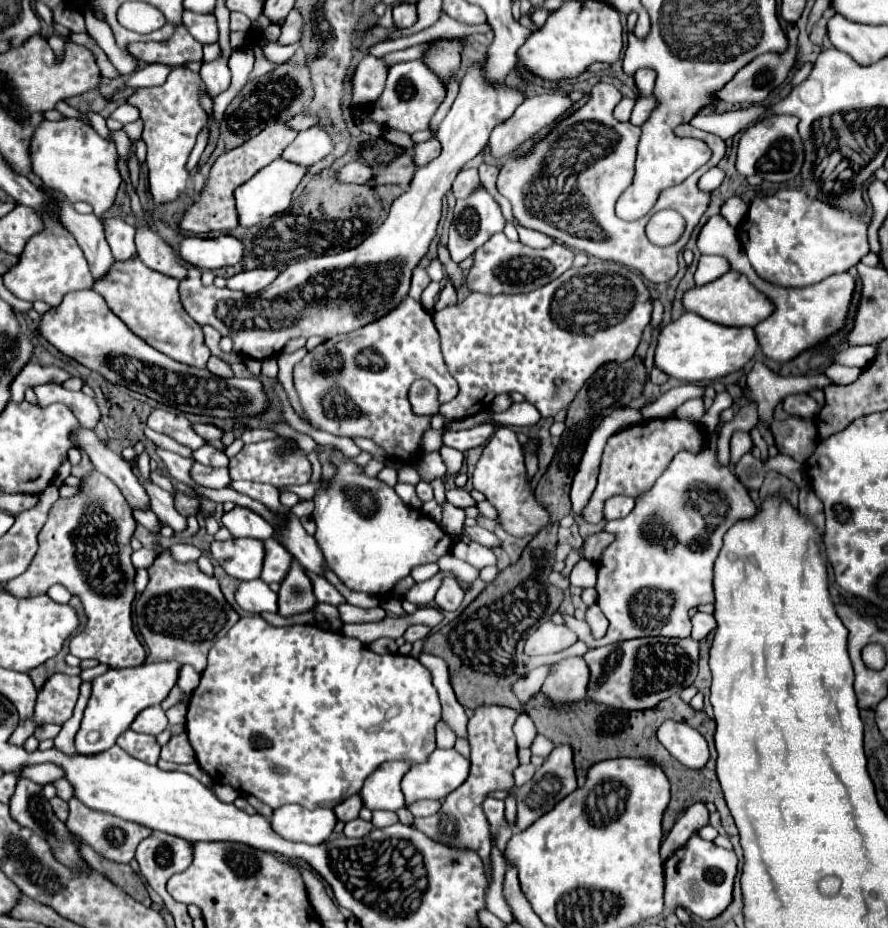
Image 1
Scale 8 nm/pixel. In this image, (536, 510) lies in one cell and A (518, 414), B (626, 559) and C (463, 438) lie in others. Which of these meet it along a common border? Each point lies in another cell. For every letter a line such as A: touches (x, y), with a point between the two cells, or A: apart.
A: touches (503, 425)
B: apart
C: touches (490, 435)

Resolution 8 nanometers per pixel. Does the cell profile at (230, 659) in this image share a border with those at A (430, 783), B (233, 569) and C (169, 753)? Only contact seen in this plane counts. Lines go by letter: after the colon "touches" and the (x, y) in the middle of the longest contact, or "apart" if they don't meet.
A: touches (426, 758)
B: apart
C: touches (191, 745)

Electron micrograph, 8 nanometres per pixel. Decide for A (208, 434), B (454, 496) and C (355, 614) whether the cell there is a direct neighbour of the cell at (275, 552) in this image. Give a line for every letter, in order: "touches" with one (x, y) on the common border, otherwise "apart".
A: apart
B: apart
C: apart

